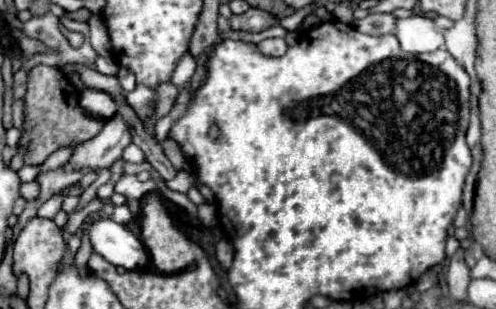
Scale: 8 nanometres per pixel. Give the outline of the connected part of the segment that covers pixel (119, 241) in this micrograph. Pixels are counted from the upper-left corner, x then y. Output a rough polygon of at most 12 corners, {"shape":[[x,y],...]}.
{"shape":[[113,220],[85,226],[93,252],[113,266],[147,264],[141,240]]}

